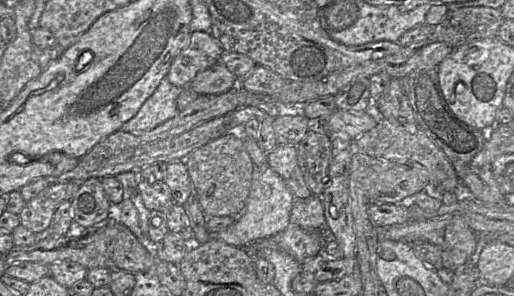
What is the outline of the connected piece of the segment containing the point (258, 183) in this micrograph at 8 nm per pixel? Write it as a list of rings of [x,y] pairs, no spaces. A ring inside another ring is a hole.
[[[268,164],[255,166],[250,194],[244,211],[231,227],[219,231],[213,237],[235,247],[247,247],[270,238],[290,225],[290,214],[295,200],[282,177]]]

